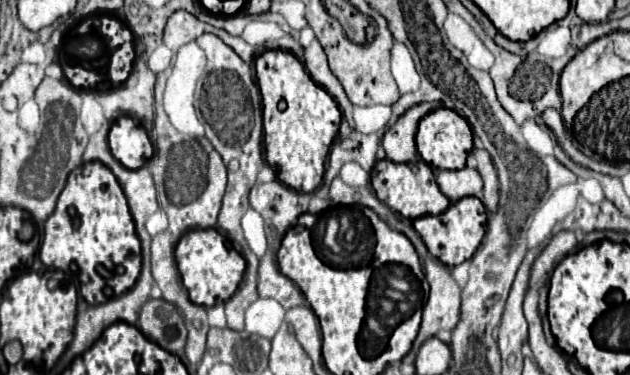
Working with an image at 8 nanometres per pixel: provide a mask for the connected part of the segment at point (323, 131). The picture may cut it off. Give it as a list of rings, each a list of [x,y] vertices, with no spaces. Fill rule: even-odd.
[[[266,50],[254,60],[256,80],[262,94],[262,114],[264,114],[264,146],[266,146],[266,162],[274,168],[280,182],[298,190],[298,192],[314,192],[322,182],[324,160],[328,156],[330,144],[334,142],[342,114],[334,98],[312,82],[300,60],[284,50]]]

